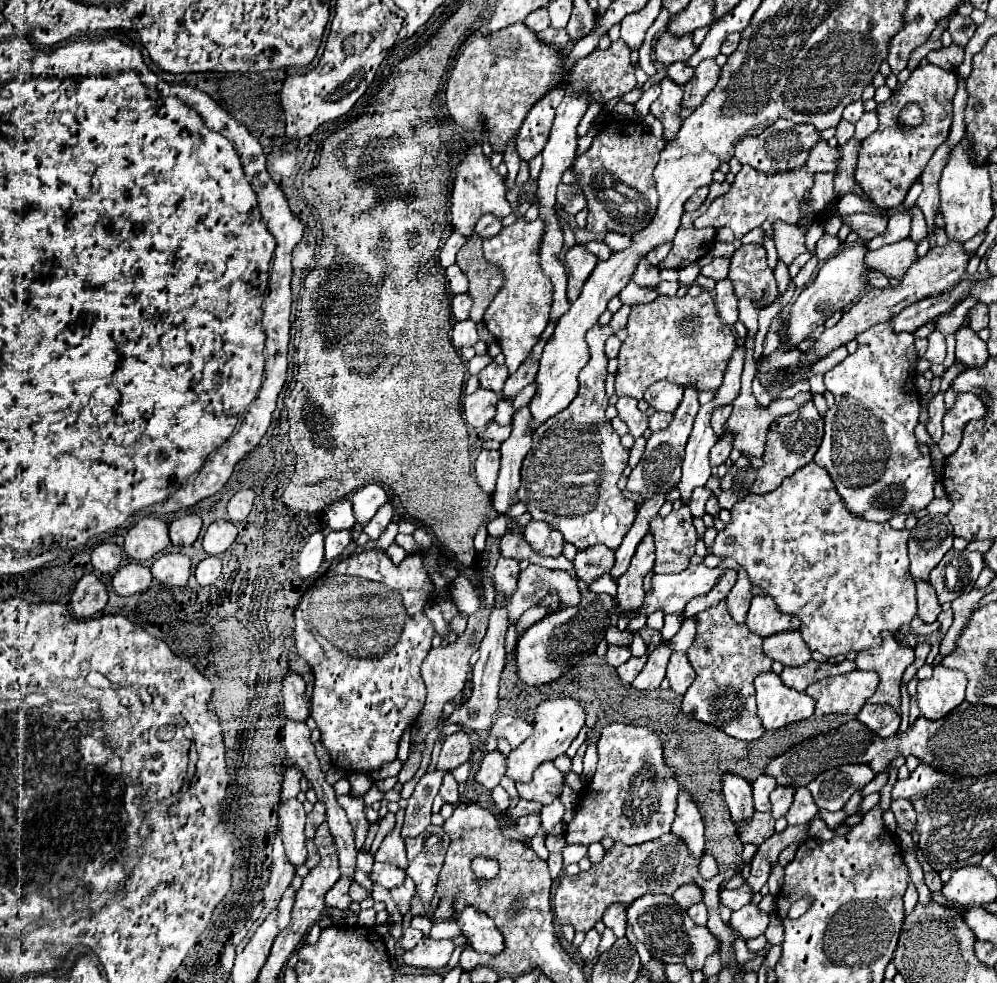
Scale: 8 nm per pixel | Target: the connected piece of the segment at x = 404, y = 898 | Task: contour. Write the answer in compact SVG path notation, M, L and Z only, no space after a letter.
M406 877L402 885L390 889L390 895L392 895L394 903L398 905L400 915L406 915L406 913L410 911L410 899L414 897L414 893L416 893L416 891L414 891L414 881L412 881L410 877Z

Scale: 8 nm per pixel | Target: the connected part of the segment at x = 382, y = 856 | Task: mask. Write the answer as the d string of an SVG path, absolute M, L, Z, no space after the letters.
M400 809L396 814L396 827L392 829L392 833L386 835L386 839L382 841L382 845L378 847L378 851L374 856L375 861L382 863L390 863L396 865L400 869L408 867L408 859L406 859L406 847L404 847L404 839L401 837L401 829L404 822L405 811Z

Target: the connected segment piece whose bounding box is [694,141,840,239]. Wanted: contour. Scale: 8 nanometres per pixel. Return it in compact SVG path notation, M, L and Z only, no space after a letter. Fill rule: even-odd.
M820 141L812 147L810 157L806 161L806 169L798 169L798 171L786 171L786 173L774 173L774 175L766 175L756 171L750 165L742 165L742 169L736 173L734 183L730 185L728 193L716 197L710 207L706 209L706 213L702 213L696 221L694 227L730 227L736 235L736 239L742 239L744 233L748 233L750 229L760 227L764 221L786 221L786 223L796 223L800 219L800 211L798 205L802 201L802 195L806 193L806 189L812 187L812 175L818 171L836 171L840 161L840 147L830 147L826 141Z

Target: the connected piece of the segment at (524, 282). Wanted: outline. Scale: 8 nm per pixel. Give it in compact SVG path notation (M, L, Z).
M520 219L514 225L504 227L498 235L484 239L482 245L486 261L496 265L504 275L502 287L498 289L484 313L484 325L498 339L510 373L514 373L520 367L520 363L528 357L530 349L536 345L540 333L548 325L552 287L550 279L546 279L542 269L538 267L538 247L542 229L544 223L540 219L532 223Z

